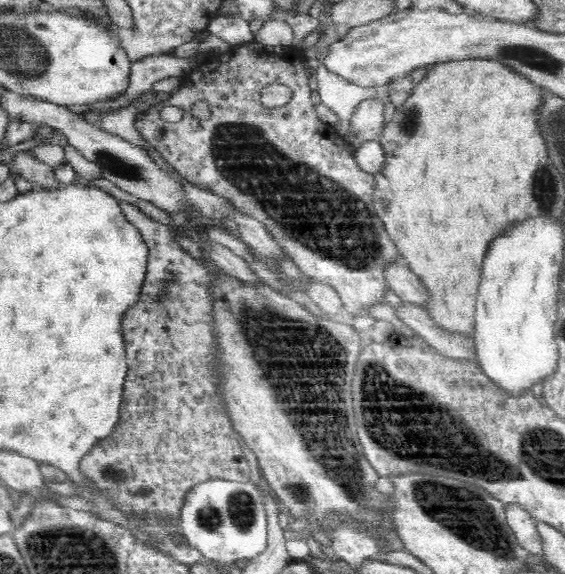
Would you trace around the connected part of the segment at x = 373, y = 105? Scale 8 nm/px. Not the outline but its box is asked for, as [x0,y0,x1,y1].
[348,99,384,143]

